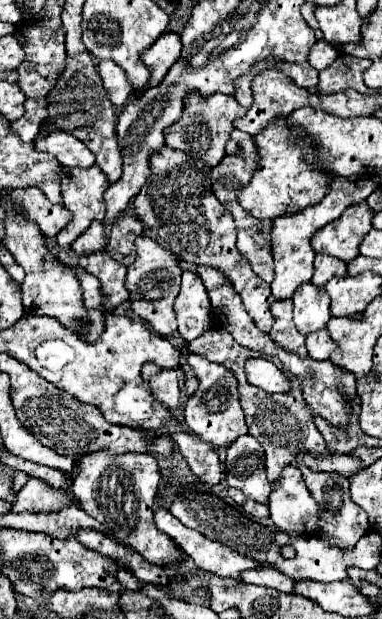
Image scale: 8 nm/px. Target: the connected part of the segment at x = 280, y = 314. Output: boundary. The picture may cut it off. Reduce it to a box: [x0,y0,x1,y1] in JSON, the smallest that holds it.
[269,299,307,357]

